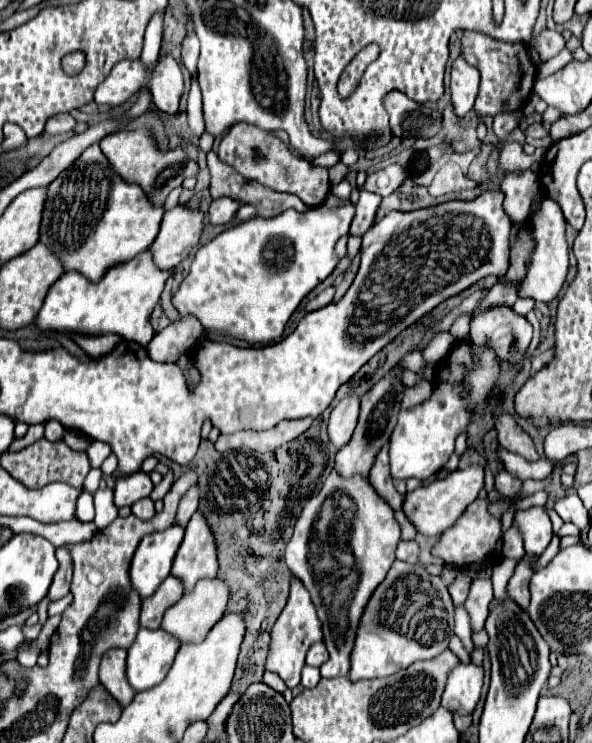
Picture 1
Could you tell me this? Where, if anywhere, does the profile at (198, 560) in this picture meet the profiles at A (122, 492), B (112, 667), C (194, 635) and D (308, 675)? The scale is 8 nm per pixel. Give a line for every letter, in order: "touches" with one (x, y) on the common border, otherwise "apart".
A: apart
B: apart
C: touches (198, 580)
D: apart

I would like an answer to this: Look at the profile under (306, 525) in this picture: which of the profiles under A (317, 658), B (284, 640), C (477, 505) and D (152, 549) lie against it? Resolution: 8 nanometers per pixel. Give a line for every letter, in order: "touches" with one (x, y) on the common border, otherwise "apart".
A: touches (327, 652)
B: touches (312, 603)
C: apart
D: apart

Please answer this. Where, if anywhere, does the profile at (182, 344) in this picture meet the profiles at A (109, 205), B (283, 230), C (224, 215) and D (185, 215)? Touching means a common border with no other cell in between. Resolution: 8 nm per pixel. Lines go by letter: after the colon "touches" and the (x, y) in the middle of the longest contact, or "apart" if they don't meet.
A: apart
B: touches (197, 320)
C: apart
D: apart

